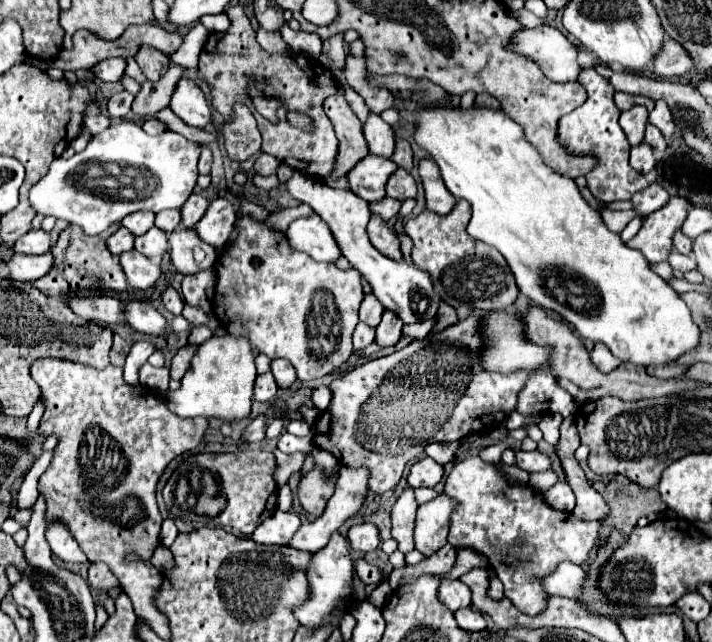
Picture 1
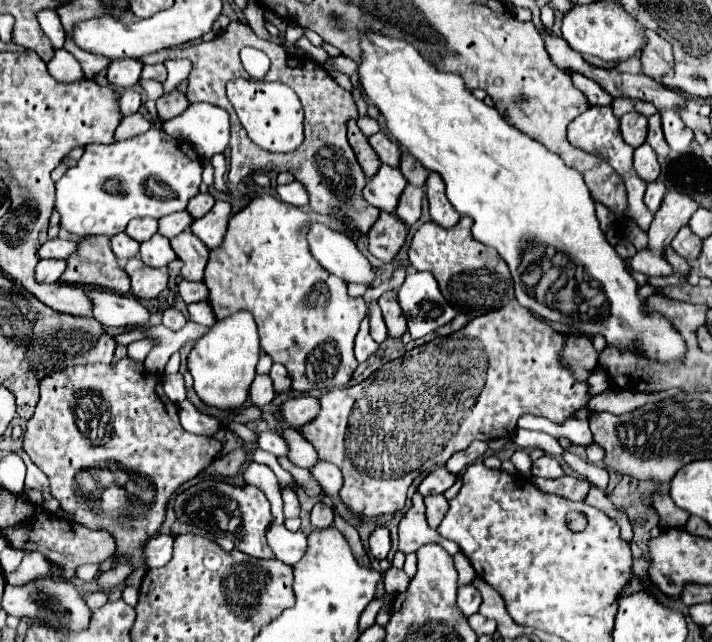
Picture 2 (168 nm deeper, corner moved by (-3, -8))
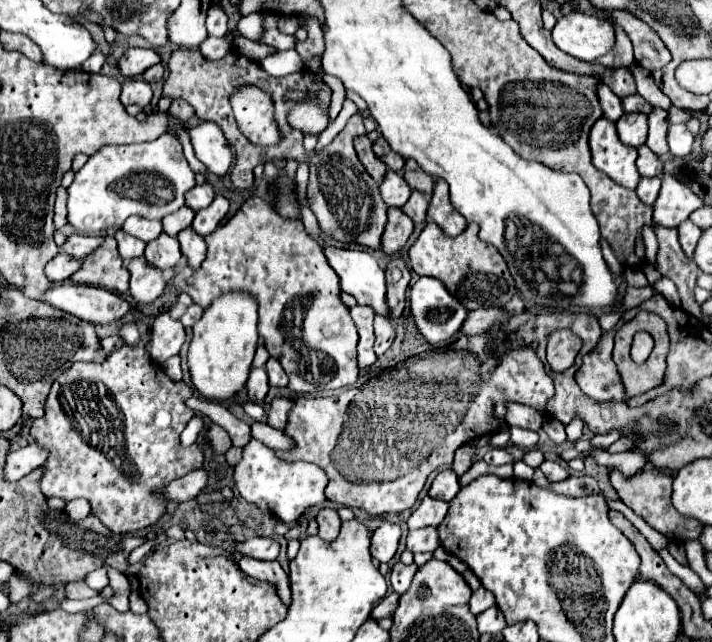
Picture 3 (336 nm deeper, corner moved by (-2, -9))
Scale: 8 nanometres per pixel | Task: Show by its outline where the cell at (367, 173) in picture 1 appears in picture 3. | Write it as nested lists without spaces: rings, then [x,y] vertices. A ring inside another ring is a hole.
[[[388,169],[382,185],[380,185],[380,193],[382,193],[382,199],[386,201],[386,205],[392,205],[392,207],[402,207],[412,189],[408,187],[408,183],[404,181],[404,177],[392,169]]]

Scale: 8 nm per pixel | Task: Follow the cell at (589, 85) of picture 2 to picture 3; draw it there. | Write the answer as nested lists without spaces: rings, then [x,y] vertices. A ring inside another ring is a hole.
[[[604,83],[598,85],[598,97],[600,97],[600,105],[602,105],[602,111],[604,111],[604,117],[616,123],[618,117],[624,115],[620,97],[616,97],[616,95],[610,91],[610,87],[606,87]]]

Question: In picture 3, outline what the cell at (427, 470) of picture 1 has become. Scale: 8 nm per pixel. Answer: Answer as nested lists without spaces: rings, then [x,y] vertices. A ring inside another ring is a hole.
[[[442,469],[436,479],[432,481],[430,487],[430,497],[434,499],[442,499],[442,501],[450,501],[456,497],[456,493],[460,491],[460,483],[458,483],[458,475],[452,469]]]

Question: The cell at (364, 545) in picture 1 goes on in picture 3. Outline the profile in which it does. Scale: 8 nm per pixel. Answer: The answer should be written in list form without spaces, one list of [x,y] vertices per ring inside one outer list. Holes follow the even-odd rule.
[[[382,523],[372,535],[372,557],[380,563],[388,563],[396,555],[400,535],[402,535],[400,525]]]

